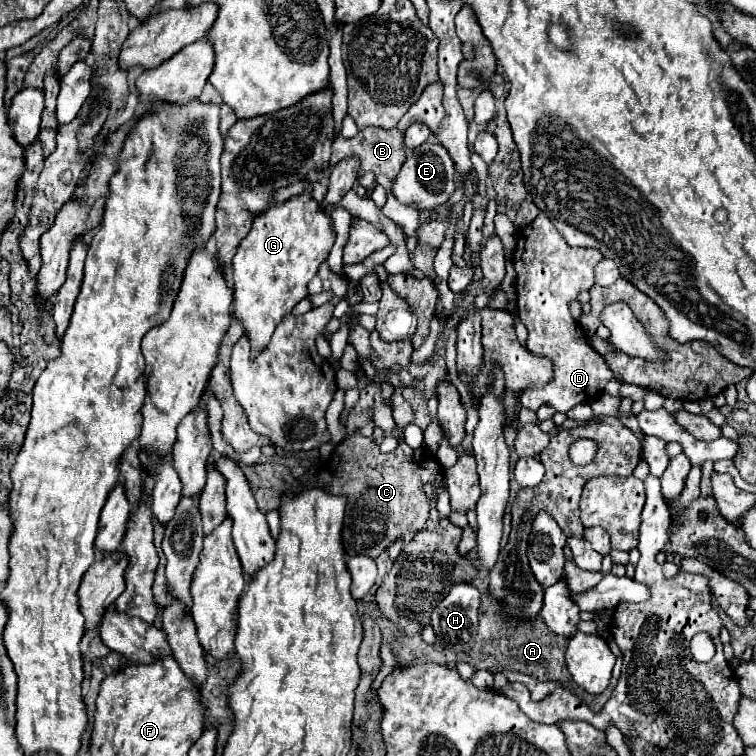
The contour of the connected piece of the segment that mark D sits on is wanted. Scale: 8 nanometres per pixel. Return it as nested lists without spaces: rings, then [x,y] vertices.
[[[543,212],[519,230],[519,246],[513,252],[519,318],[529,330],[529,352],[553,362],[553,380],[547,386],[529,388],[521,394],[521,404],[533,412],[537,412],[543,404],[553,406],[559,412],[567,412],[575,404],[593,400],[611,380],[623,384],[623,380],[607,366],[605,358],[595,352],[589,342],[585,342],[585,330],[571,318],[569,312],[571,302],[575,302],[581,292],[595,286],[593,270],[601,258],[603,256],[597,248],[569,248]]]

